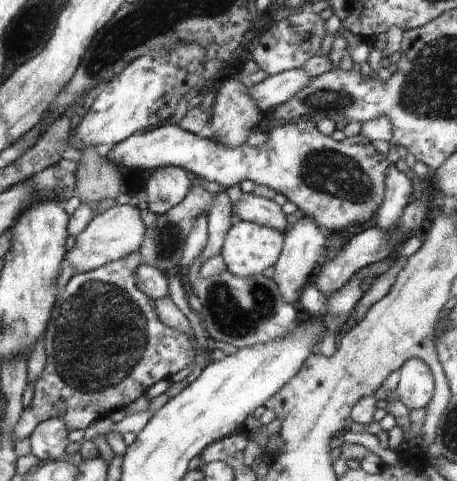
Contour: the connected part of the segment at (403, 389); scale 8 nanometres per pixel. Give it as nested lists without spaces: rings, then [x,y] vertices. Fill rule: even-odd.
[[[409,358],[404,368],[399,370],[401,378],[395,390],[399,400],[412,411],[426,408],[433,396],[432,369],[420,358]]]

